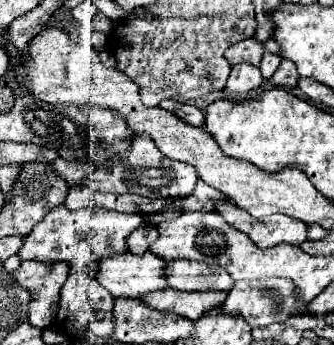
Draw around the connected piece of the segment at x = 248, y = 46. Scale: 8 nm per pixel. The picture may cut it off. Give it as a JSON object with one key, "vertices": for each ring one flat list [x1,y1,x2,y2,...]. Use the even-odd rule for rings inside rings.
{"vertices":[[243,39,235,45,231,45,225,51,225,57,231,65,239,65,239,63,253,63,255,67,259,67,261,63,261,55,263,55,263,45,255,43,255,39]]}

